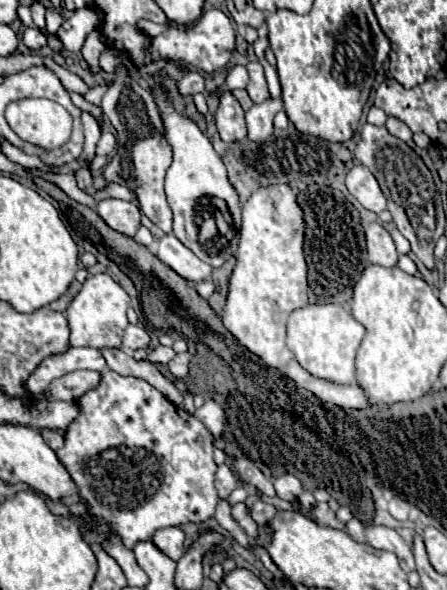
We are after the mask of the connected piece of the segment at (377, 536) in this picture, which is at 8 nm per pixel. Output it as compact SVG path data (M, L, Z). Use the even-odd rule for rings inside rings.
M371 524L371 526L367 526L367 542L373 548L395 552L397 558L399 558L399 564L401 564L401 568L405 572L413 572L415 570L415 560L413 560L411 546L395 530Z

